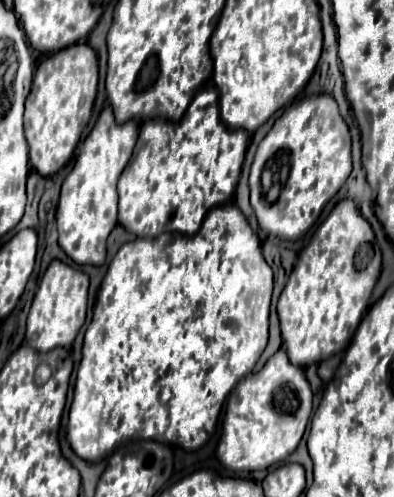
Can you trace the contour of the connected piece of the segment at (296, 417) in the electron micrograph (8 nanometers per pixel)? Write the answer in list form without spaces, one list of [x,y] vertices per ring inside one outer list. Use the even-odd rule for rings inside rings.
[[[280,347],[258,373],[244,377],[228,395],[216,455],[232,471],[256,471],[280,463],[298,447],[310,413],[312,389],[304,369],[294,367]],[[282,391],[292,391],[294,397],[280,397]]]

